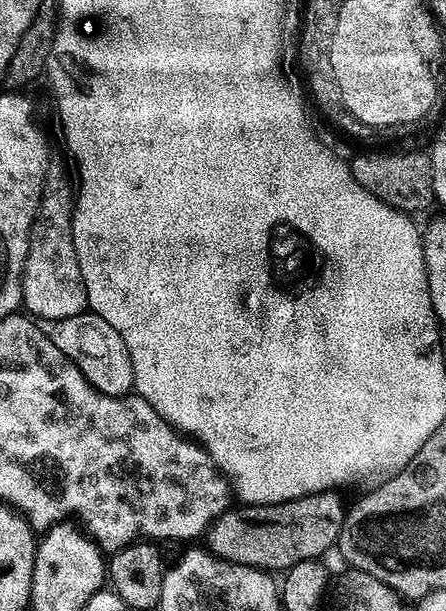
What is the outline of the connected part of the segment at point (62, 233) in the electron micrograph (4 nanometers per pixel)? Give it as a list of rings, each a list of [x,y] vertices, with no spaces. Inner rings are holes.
[[[50,190],[42,198],[41,210],[33,223],[33,232],[29,234],[29,252],[25,258],[25,268],[21,278],[21,301],[24,310],[34,320],[56,321],[82,315],[89,306],[83,277],[79,273],[79,261],[73,244],[73,200],[74,196],[65,191]]]

